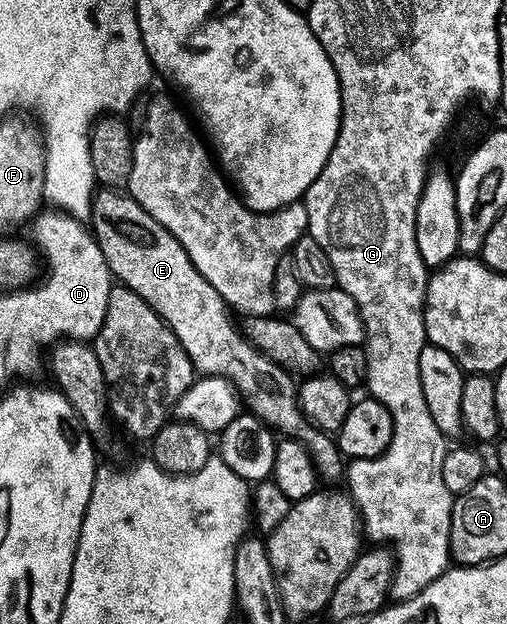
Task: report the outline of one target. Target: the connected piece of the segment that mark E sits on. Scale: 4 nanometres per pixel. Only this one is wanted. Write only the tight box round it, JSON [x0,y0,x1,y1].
[91,189,347,485]

